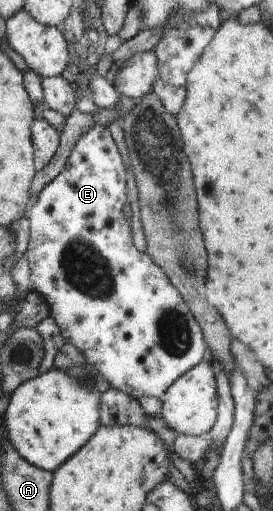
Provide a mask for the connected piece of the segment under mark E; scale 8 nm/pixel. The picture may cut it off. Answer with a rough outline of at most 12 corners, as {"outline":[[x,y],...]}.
{"outline":[[102,125],[27,213],[64,339],[160,399],[208,355]]}

